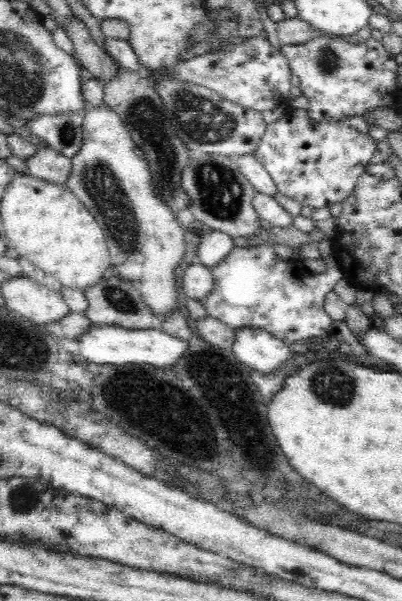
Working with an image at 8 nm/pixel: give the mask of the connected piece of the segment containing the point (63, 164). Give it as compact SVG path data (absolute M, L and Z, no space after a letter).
M44 147L44 149L38 149L34 157L26 159L26 167L28 167L28 175L32 177L50 181L56 185L66 185L72 173L72 159L56 153L50 147Z

